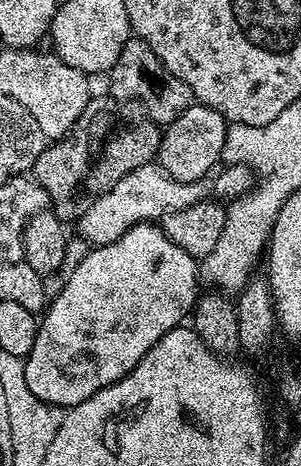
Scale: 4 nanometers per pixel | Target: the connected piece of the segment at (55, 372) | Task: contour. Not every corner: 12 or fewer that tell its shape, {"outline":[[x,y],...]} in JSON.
{"outline":[[153,222],[90,249],[44,311],[29,390],[127,376],[201,292]]}

